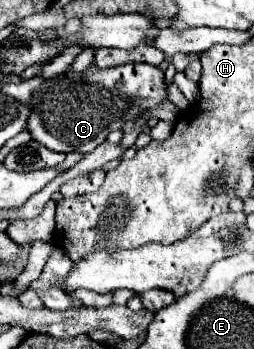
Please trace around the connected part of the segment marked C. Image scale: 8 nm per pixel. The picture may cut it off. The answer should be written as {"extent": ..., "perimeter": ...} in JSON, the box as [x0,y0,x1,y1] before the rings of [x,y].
{"extent":[28,63,168,153],"perimeter":[[[130,63],[112,69],[90,65],[84,73],[68,69],[64,75],[44,81],[32,99],[28,131],[52,151],[90,153],[106,141],[110,131],[136,121],[146,111],[168,101],[168,83],[160,67],[148,63]]]}

